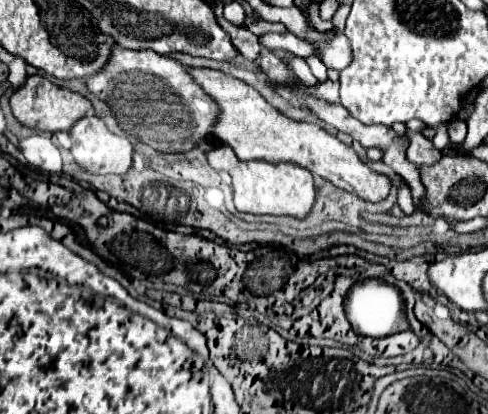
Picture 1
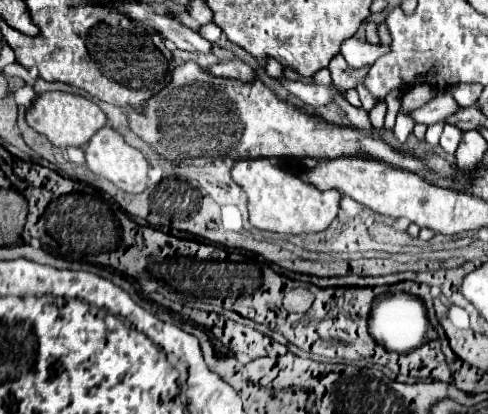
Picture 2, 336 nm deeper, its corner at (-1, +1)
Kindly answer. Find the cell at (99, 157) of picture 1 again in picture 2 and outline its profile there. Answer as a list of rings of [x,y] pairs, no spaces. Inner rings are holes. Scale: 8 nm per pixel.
[[[104,126],[102,130],[98,130],[92,136],[92,140],[86,144],[84,152],[86,152],[86,164],[96,176],[110,180],[112,184],[116,184],[120,190],[124,190],[128,194],[140,194],[146,190],[148,160],[144,158],[144,154],[140,150],[128,146],[114,128]]]

